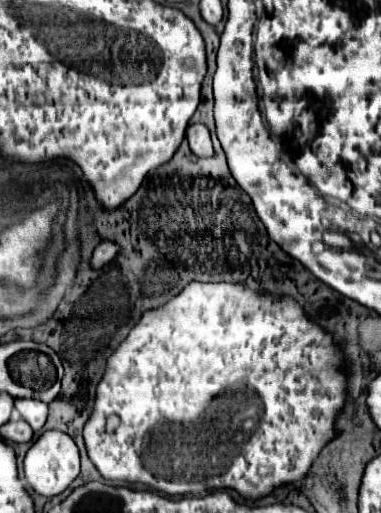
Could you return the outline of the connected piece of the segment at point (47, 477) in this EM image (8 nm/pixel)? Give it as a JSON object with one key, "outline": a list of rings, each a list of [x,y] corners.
{"outline":[[[44,431],[34,441],[34,445],[28,449],[28,453],[24,457],[24,477],[26,477],[28,485],[46,497],[54,497],[54,495],[60,495],[62,491],[66,491],[70,487],[70,483],[78,477],[78,473],[80,473],[78,447],[72,441],[72,437],[62,431]]]}

